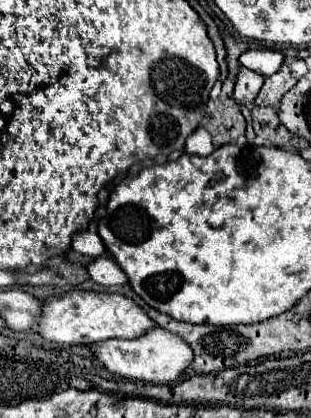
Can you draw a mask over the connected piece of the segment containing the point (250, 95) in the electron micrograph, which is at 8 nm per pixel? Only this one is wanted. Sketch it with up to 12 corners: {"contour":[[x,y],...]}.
{"contour":[[241,66],[235,100],[255,100],[263,76]]}

